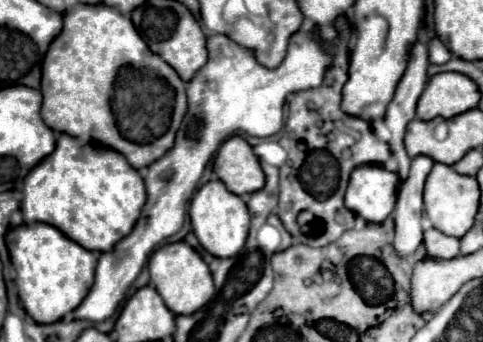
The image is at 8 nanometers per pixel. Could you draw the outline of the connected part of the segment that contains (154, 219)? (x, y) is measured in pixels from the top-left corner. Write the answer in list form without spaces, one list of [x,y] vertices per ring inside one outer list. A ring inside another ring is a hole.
[[[296,32],[290,38],[288,54],[274,70],[260,66],[250,50],[240,48],[230,38],[212,34],[208,36],[206,46],[208,64],[188,82],[188,114],[194,122],[200,124],[200,130],[196,136],[188,136],[188,132],[180,130],[174,148],[144,170],[148,202],[142,208],[134,230],[122,238],[112,252],[100,254],[96,266],[96,282],[84,302],[74,310],[72,318],[76,320],[104,322],[118,310],[152,252],[182,228],[190,198],[202,178],[204,166],[210,162],[218,146],[238,132],[246,132],[248,136],[258,138],[276,134],[282,128],[276,126],[276,122],[282,122],[286,96],[298,90],[320,86],[322,74],[330,64],[330,56],[322,50],[310,32]]]

